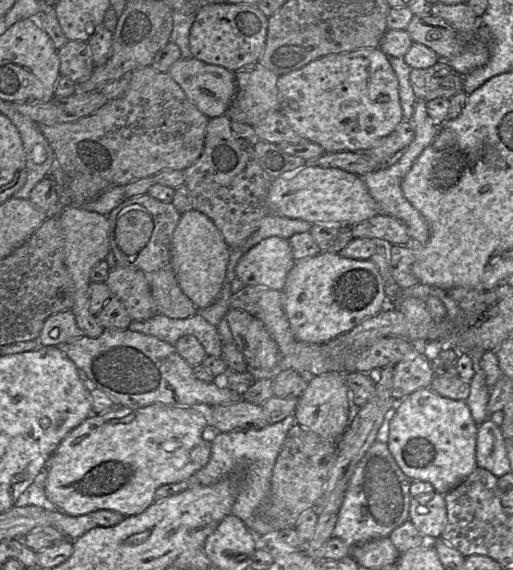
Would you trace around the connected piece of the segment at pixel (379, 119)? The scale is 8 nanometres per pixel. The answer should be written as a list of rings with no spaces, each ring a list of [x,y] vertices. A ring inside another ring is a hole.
[[[379,48],[332,53],[278,78],[280,110],[304,139],[319,144],[324,152],[368,151],[379,138],[389,135],[403,121],[398,78],[388,56]]]

